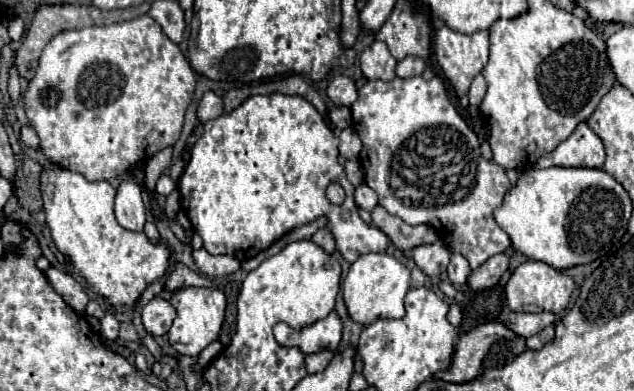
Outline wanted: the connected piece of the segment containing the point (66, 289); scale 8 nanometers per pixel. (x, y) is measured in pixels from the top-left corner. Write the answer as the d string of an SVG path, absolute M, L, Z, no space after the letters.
M49 268L47 272L45 272L45 276L49 278L49 282L51 282L51 286L55 288L55 292L75 310L75 312L83 312L85 310L85 306L87 306L87 302L89 302L89 296L87 296L87 292L85 292L85 288L73 278L73 276L69 276L69 274L65 274L65 272L59 272L57 268Z

